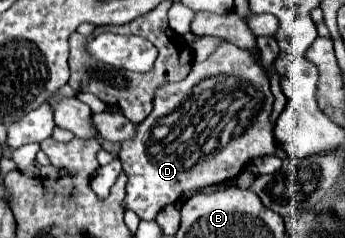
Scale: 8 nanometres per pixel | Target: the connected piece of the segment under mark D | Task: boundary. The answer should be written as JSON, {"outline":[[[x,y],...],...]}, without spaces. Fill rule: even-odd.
{"outline":[[[221,43],[217,53],[213,53],[207,61],[193,63],[183,81],[159,87],[153,99],[151,115],[139,123],[133,139],[123,141],[123,149],[119,153],[123,171],[127,175],[125,207],[135,211],[141,219],[151,221],[163,207],[177,203],[185,191],[235,179],[251,161],[263,155],[275,155],[277,141],[273,135],[273,123],[269,119],[273,101],[275,97],[271,93],[269,77],[261,65],[257,65],[255,55],[249,51],[241,53],[241,49],[233,49],[231,43]]]}

